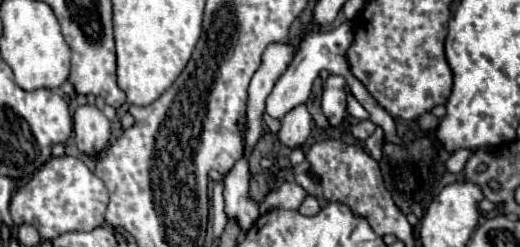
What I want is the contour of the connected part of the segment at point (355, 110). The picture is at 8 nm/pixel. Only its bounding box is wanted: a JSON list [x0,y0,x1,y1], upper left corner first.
[348,92,369,119]

